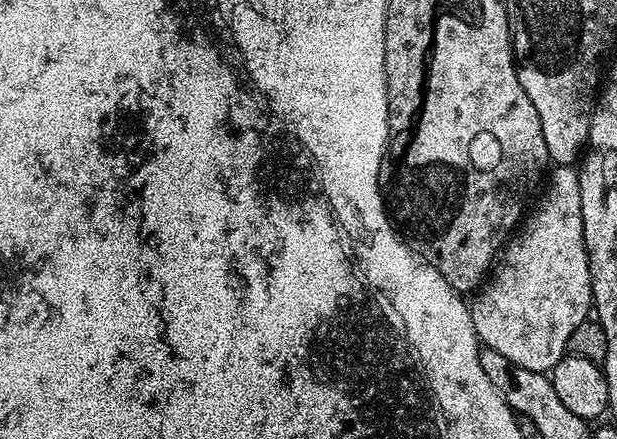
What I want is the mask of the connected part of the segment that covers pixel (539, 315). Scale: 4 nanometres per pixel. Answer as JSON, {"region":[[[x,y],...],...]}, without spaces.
{"region":[[[555,166],[550,174],[539,207],[526,215],[523,231],[521,226],[506,243],[485,285],[474,295],[475,303],[469,306],[480,343],[533,372],[549,372],[563,359],[573,328],[588,321],[593,310],[579,172],[575,166]]]}

